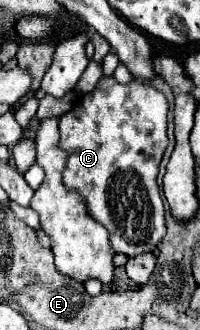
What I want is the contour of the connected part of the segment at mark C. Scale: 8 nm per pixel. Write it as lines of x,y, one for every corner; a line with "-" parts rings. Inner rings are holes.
102,77
96,89
80,97
74,107
60,117
60,149
68,153
66,167
62,171
62,183
68,191
76,191
86,205
88,215
104,225
110,233
110,247
116,253
140,255
156,249
160,239
166,233
164,227
164,203
158,189
158,169
162,155
168,147
166,135
166,117
168,101
166,97
142,83
120,85
114,77

